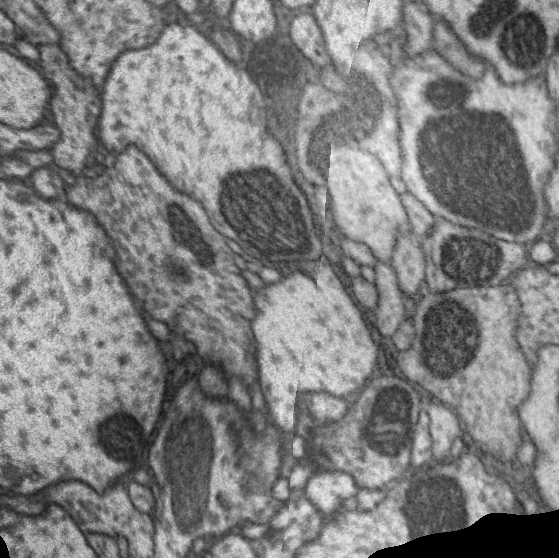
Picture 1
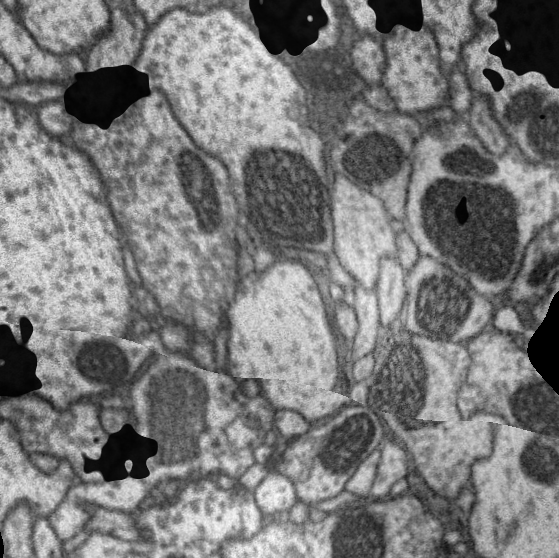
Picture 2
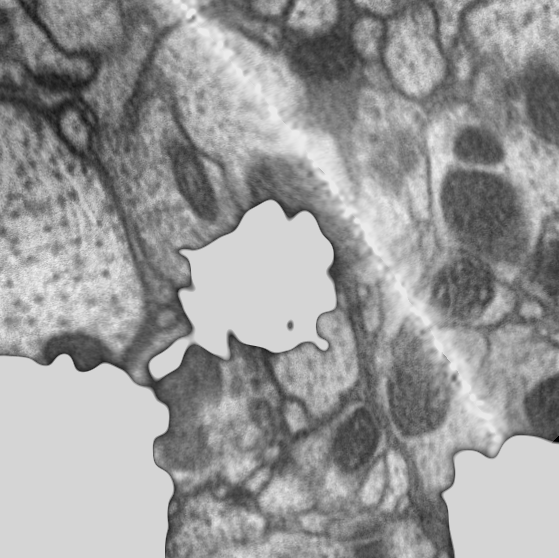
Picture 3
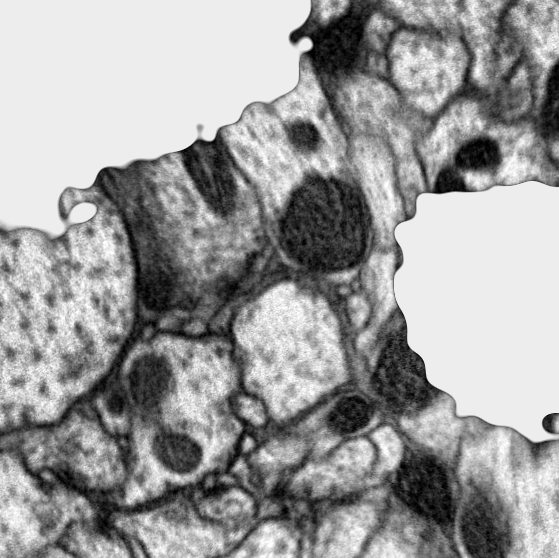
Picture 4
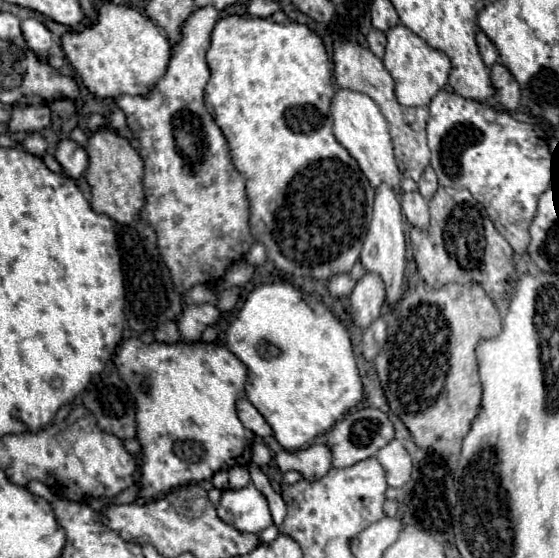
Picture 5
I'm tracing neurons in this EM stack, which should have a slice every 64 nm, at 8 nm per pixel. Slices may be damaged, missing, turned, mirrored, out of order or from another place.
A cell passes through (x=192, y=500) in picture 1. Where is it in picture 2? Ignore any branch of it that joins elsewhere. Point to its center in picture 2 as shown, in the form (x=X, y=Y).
(x=186, y=404)

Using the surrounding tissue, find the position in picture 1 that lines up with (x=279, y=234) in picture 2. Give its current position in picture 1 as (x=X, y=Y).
(x=277, y=258)

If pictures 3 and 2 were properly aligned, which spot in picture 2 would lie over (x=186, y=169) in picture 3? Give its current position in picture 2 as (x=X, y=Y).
(x=191, y=173)

